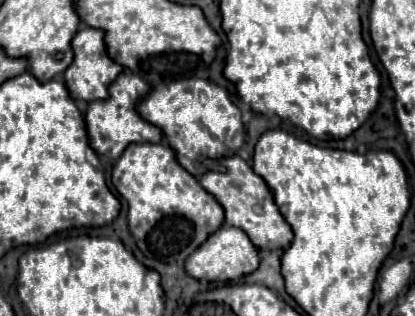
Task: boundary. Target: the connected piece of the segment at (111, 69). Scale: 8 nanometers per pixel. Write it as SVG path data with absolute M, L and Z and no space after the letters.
M80 28L72 38L72 52L74 52L74 60L64 72L64 84L70 96L74 100L86 100L86 102L108 98L108 86L118 78L118 74L122 72L122 66L108 58L102 30Z

